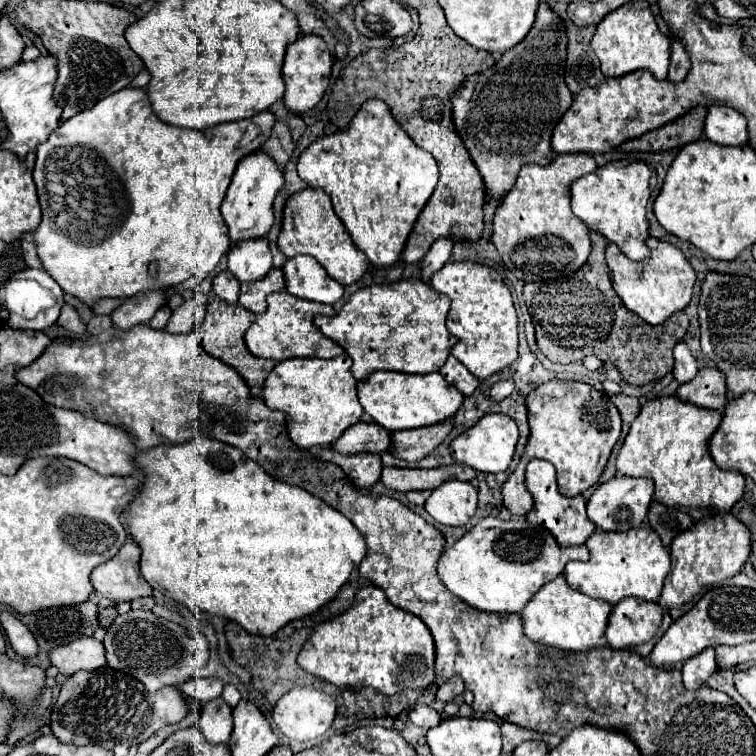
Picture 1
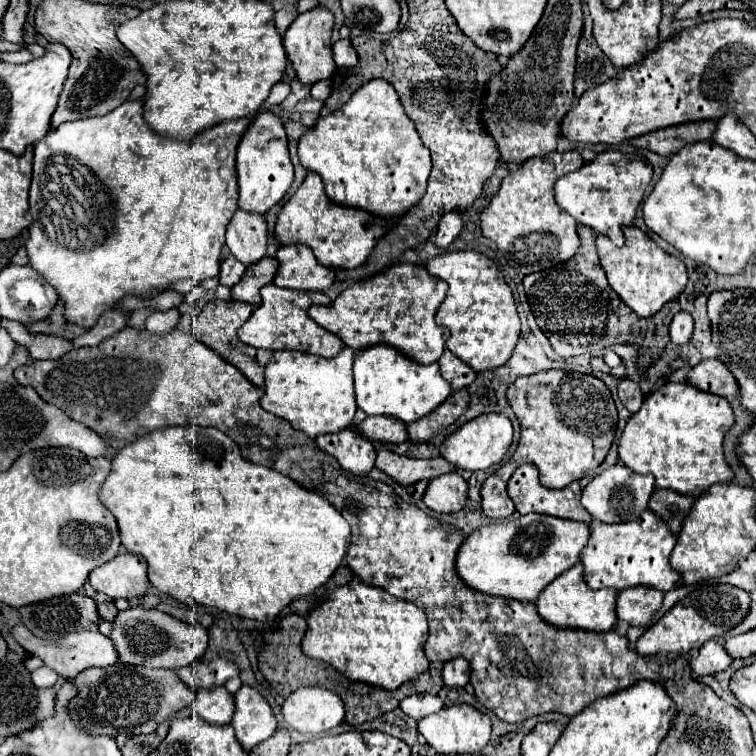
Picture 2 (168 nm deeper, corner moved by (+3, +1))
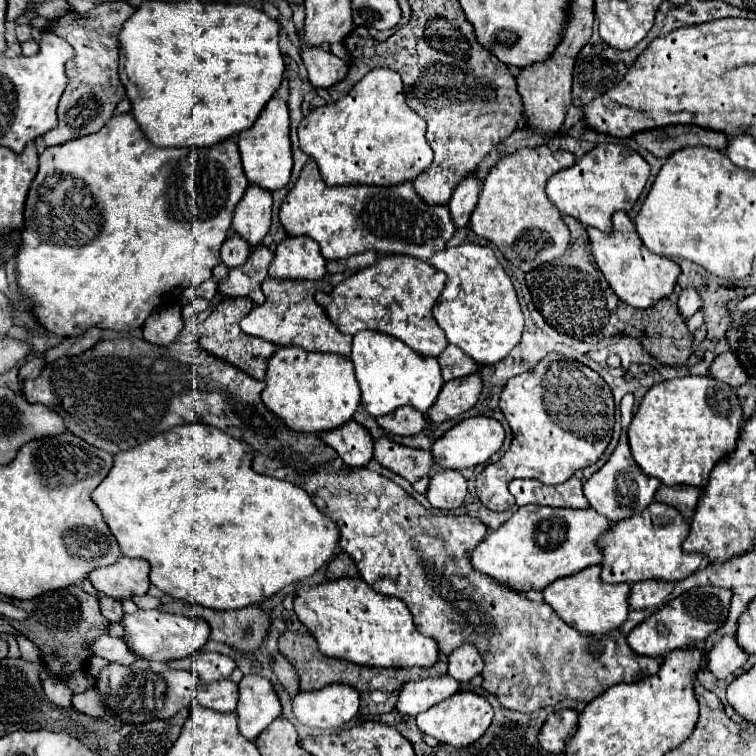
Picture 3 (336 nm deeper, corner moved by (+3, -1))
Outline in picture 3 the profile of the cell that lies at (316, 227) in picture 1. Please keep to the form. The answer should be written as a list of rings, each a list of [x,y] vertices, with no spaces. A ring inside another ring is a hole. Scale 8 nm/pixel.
[[[308,159],[302,167],[302,173],[294,185],[294,189],[286,195],[280,207],[280,221],[286,227],[288,235],[308,235],[318,241],[324,259],[346,259],[350,255],[362,251],[376,251],[380,255],[386,253],[404,253],[416,259],[428,261],[434,253],[442,251],[446,243],[452,239],[456,227],[450,215],[448,205],[428,205],[416,191],[410,181],[392,185],[392,187],[378,187],[378,185],[340,185],[328,187],[320,177],[320,169],[314,159]]]

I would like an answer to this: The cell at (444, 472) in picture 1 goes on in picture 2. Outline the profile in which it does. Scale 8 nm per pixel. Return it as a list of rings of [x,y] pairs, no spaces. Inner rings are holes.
[[[380,451],[376,457],[376,467],[384,471],[388,477],[392,477],[398,485],[408,487],[422,479],[436,479],[442,473],[452,473],[456,467],[452,463],[446,463],[446,459],[410,459],[400,457],[390,451]]]

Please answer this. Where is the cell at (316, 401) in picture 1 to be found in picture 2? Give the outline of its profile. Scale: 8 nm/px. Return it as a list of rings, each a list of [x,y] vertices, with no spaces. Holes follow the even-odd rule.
[[[344,347],[334,359],[324,359],[298,351],[276,351],[268,363],[268,381],[260,399],[262,409],[290,421],[292,429],[318,437],[324,433],[338,433],[352,425],[356,413],[354,377],[352,377],[354,351]]]

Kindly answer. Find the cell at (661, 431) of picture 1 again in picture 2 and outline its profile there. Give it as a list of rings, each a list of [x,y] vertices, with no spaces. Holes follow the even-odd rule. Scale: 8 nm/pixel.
[[[666,383],[644,399],[618,443],[620,461],[634,473],[652,473],[658,489],[700,497],[716,483],[732,483],[734,473],[724,459],[722,441],[734,425],[734,413],[726,399],[706,395],[688,383]]]

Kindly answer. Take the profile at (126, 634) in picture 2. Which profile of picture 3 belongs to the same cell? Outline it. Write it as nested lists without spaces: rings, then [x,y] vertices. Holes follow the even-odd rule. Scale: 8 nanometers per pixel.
[[[138,609],[132,615],[124,615],[122,627],[126,631],[124,641],[130,645],[130,649],[142,657],[142,659],[154,659],[154,661],[170,661],[170,659],[182,659],[192,655],[194,651],[202,649],[210,637],[210,625],[200,617],[186,617],[186,615],[174,615],[164,613],[158,609],[144,611]]]

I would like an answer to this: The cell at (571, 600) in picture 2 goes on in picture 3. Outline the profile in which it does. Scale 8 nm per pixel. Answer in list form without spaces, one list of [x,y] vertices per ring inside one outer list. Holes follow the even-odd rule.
[[[600,565],[586,567],[582,573],[574,573],[574,577],[562,577],[562,581],[554,581],[544,589],[544,599],[548,605],[568,623],[570,627],[578,629],[580,633],[610,633],[612,629],[622,627],[628,617],[628,593],[630,585],[610,585],[600,579]]]

